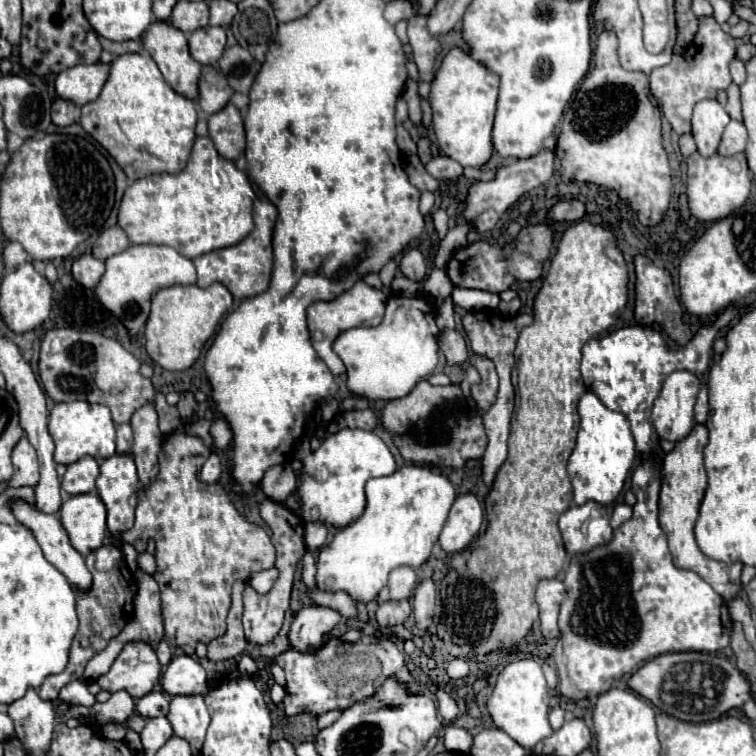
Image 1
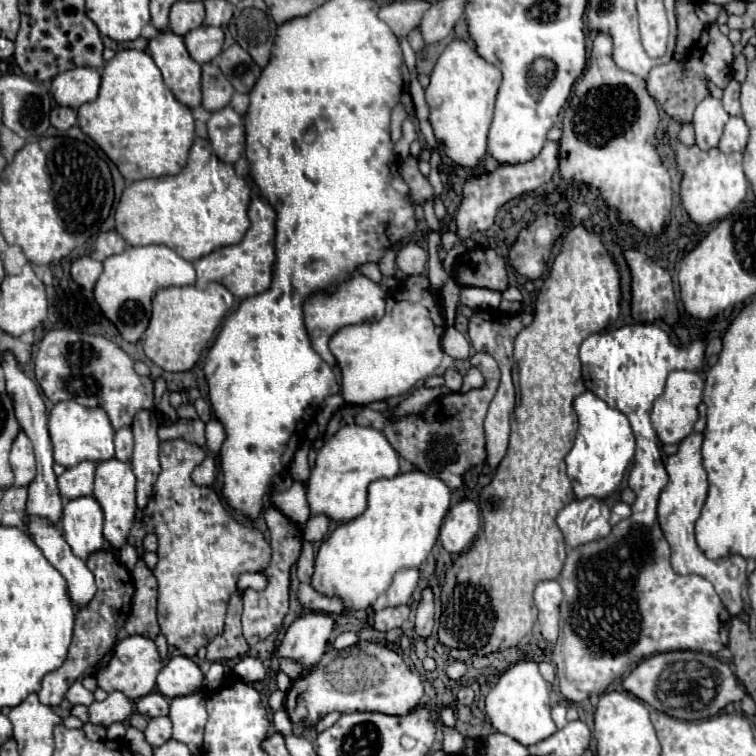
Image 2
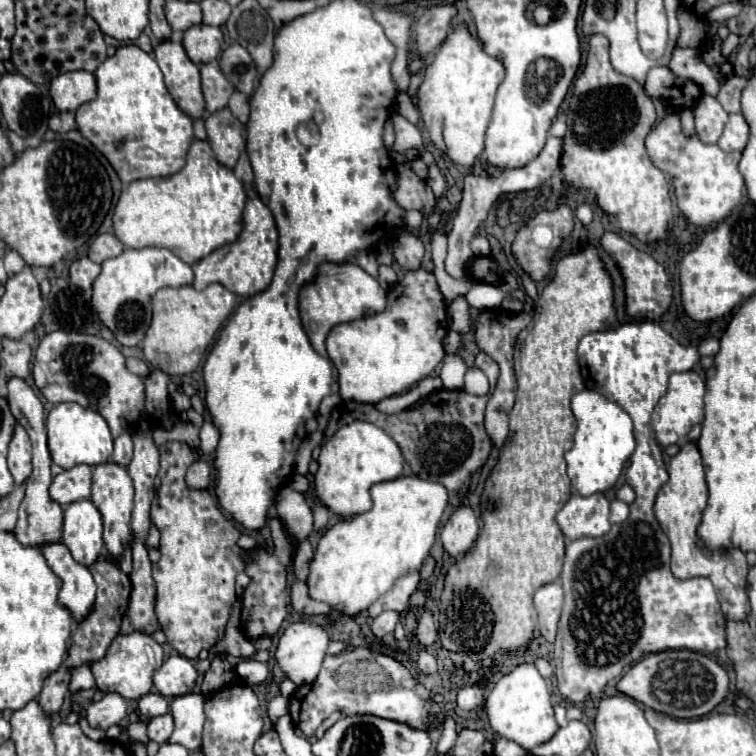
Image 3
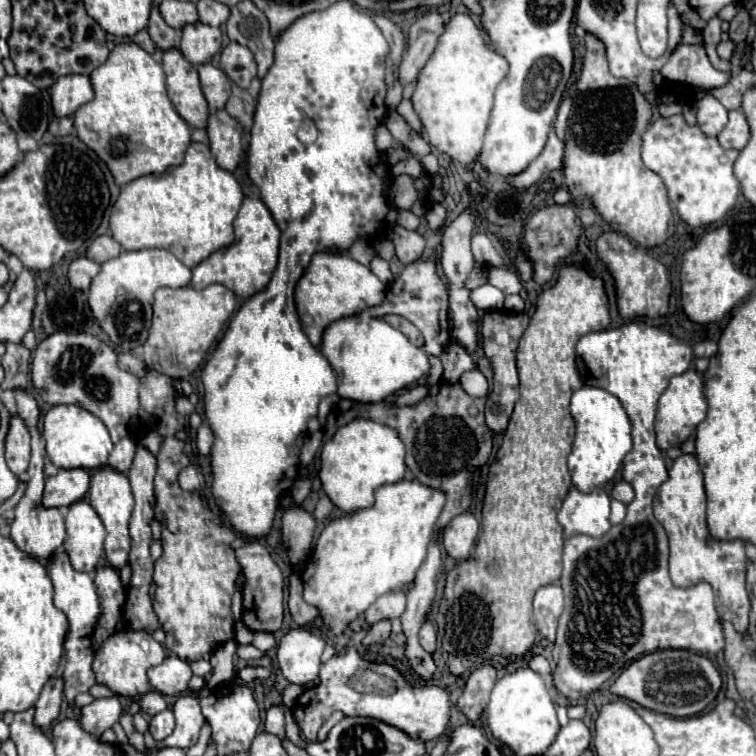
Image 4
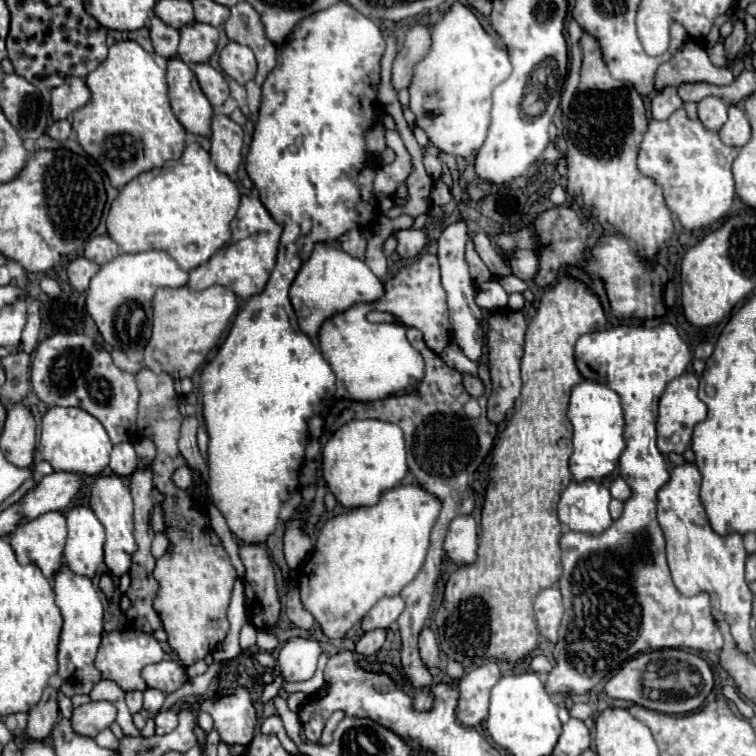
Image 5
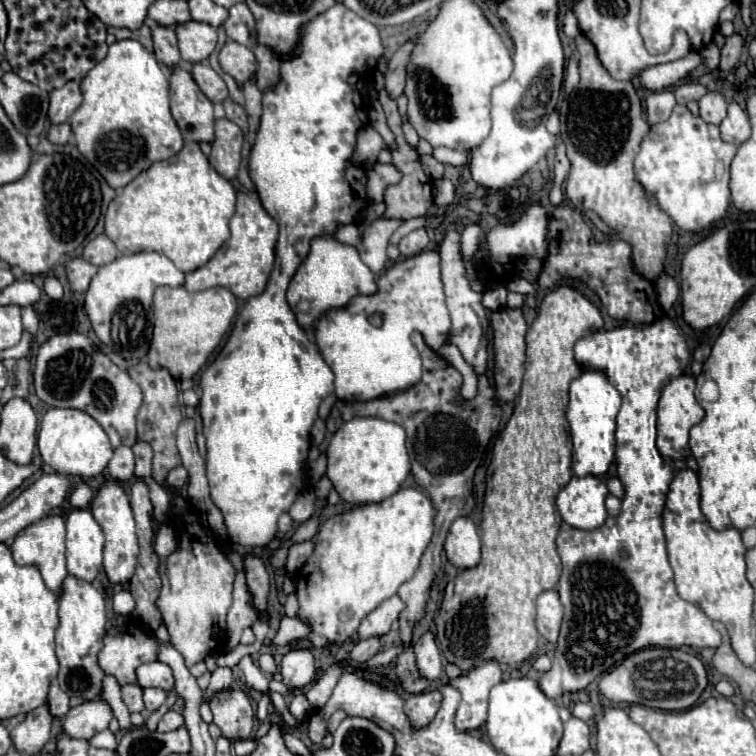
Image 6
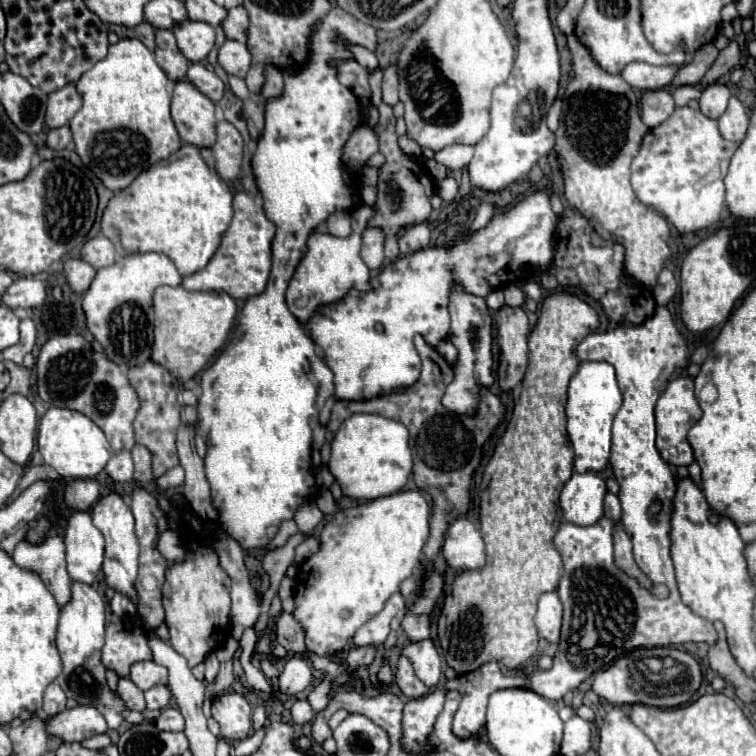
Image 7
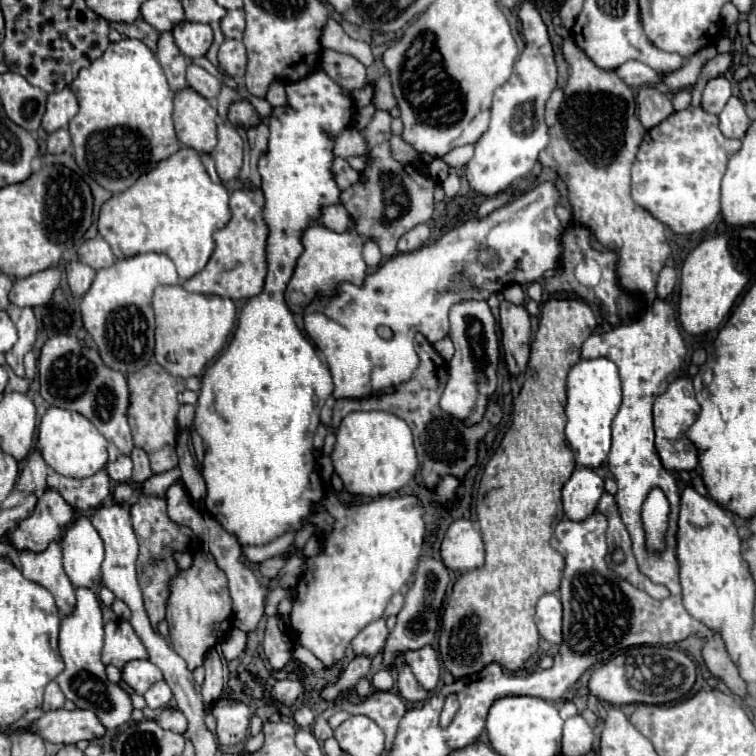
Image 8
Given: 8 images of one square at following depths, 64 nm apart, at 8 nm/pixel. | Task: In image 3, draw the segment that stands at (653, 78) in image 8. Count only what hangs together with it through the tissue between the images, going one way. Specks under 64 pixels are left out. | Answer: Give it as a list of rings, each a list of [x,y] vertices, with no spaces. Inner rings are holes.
[[[676,48],[668,68],[678,78],[688,78],[688,80],[696,82],[704,94],[716,96],[722,84],[716,78],[716,74],[712,72],[712,68],[700,58],[700,54],[702,54],[702,50],[698,50],[698,48]]]

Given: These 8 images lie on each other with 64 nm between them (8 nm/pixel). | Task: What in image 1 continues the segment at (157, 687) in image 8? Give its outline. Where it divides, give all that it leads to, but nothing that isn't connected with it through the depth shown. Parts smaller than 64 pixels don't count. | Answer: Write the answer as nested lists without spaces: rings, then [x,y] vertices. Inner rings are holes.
[[[150,692],[146,696],[142,696],[136,702],[136,712],[144,718],[154,718],[154,716],[166,716],[168,714],[168,704],[170,698],[164,692]]]

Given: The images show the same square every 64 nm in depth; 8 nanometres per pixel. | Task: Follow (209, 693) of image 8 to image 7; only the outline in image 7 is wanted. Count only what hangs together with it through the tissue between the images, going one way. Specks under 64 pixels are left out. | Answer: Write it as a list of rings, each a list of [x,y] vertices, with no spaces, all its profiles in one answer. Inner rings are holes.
[[[214,652],[206,656],[206,659],[204,660],[204,665],[204,678],[206,682],[208,682],[208,684],[212,684],[212,682],[214,682],[214,678],[216,678],[216,674],[218,674],[218,668],[220,668],[220,662],[218,662],[218,658],[216,658],[216,654],[214,654]]]

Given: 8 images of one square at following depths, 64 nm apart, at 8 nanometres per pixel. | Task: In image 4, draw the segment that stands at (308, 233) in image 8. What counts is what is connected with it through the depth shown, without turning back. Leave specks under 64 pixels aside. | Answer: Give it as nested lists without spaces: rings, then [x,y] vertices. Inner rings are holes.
[[[320,252],[312,256],[308,270],[298,280],[294,290],[294,300],[296,300],[296,310],[302,330],[306,332],[310,342],[318,346],[322,340],[322,332],[330,322],[344,316],[352,316],[364,308],[378,306],[384,300],[384,294],[386,294],[386,286],[370,272],[368,266],[348,258],[346,252],[340,254]]]

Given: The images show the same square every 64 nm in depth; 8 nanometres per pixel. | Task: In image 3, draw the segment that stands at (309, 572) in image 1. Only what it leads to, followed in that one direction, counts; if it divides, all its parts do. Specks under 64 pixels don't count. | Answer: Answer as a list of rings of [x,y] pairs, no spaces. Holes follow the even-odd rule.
[[[302,542],[294,554],[294,574],[298,580],[306,580],[308,578],[308,564],[314,556],[314,550],[310,546],[310,542]]]

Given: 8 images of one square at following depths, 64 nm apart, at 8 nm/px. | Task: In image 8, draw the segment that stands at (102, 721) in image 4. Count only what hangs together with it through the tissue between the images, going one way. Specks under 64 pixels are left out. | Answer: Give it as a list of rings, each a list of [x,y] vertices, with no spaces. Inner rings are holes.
[[[52,710],[44,712],[38,720],[30,722],[30,730],[36,730],[40,738],[52,744],[76,744],[78,740],[94,742],[106,734],[94,712],[90,710]]]

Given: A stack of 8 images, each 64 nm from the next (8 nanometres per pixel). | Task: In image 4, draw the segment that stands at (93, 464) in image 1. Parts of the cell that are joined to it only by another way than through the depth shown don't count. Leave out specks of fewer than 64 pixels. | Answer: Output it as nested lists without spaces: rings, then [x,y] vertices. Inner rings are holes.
[[[60,470],[56,476],[48,476],[44,484],[44,506],[70,506],[78,502],[90,486],[86,470]]]

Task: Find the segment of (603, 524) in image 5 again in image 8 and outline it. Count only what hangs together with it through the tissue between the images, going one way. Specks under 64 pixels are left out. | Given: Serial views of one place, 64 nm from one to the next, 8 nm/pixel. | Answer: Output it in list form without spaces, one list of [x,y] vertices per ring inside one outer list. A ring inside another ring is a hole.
[[[578,466],[562,488],[564,512],[570,520],[584,520],[596,510],[598,498],[604,494],[604,480],[592,470]]]

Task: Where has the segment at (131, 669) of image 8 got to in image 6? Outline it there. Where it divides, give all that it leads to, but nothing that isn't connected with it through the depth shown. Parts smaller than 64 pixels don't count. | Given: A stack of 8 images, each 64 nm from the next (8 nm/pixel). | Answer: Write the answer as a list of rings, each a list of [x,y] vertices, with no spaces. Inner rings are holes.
[[[148,662],[136,668],[136,682],[140,688],[164,688],[172,690],[174,678],[170,666],[162,662]]]

